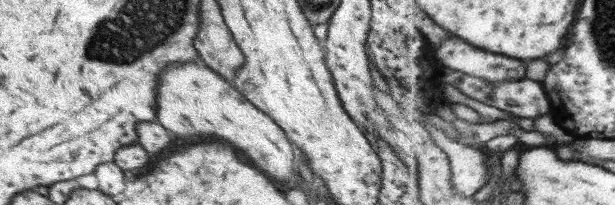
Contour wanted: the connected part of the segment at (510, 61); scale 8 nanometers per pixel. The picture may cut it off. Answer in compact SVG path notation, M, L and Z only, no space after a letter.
M448 38L442 46L437 46L437 56L440 56L441 61L452 68L454 71L462 70L466 74L472 74L472 76L480 76L485 80L491 82L520 82L528 79L528 68L522 60L517 58L508 58L508 56L502 56L502 54L494 54L494 52L486 52L486 50L480 50L460 38Z

